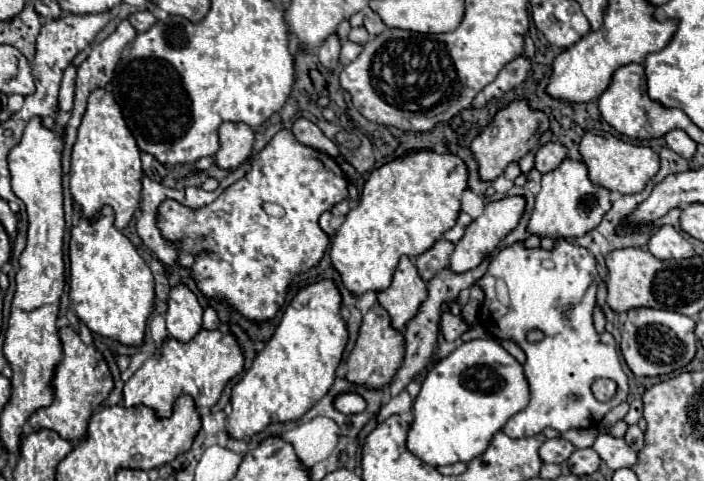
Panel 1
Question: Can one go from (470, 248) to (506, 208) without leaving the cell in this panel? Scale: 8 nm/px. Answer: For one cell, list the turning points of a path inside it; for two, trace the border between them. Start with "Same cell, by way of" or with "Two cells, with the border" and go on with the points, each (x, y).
Same cell, by way of (489, 236)

